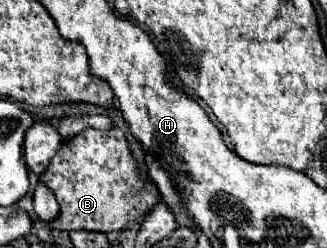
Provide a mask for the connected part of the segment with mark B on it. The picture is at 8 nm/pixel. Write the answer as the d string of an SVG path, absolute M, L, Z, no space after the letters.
M118 127L106 131L86 129L64 139L40 175L40 183L54 193L60 205L58 219L48 227L62 231L122 231L128 221L140 219L158 201L156 185L138 171L128 141Z

